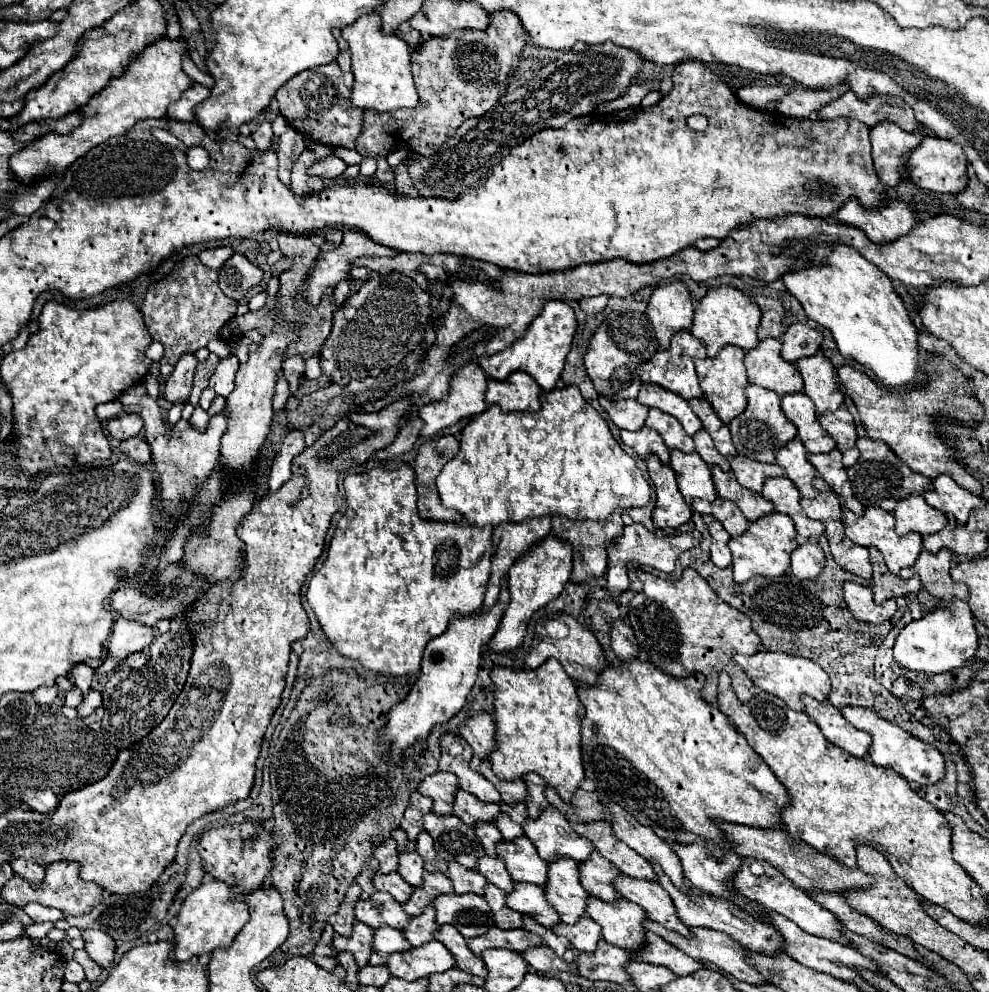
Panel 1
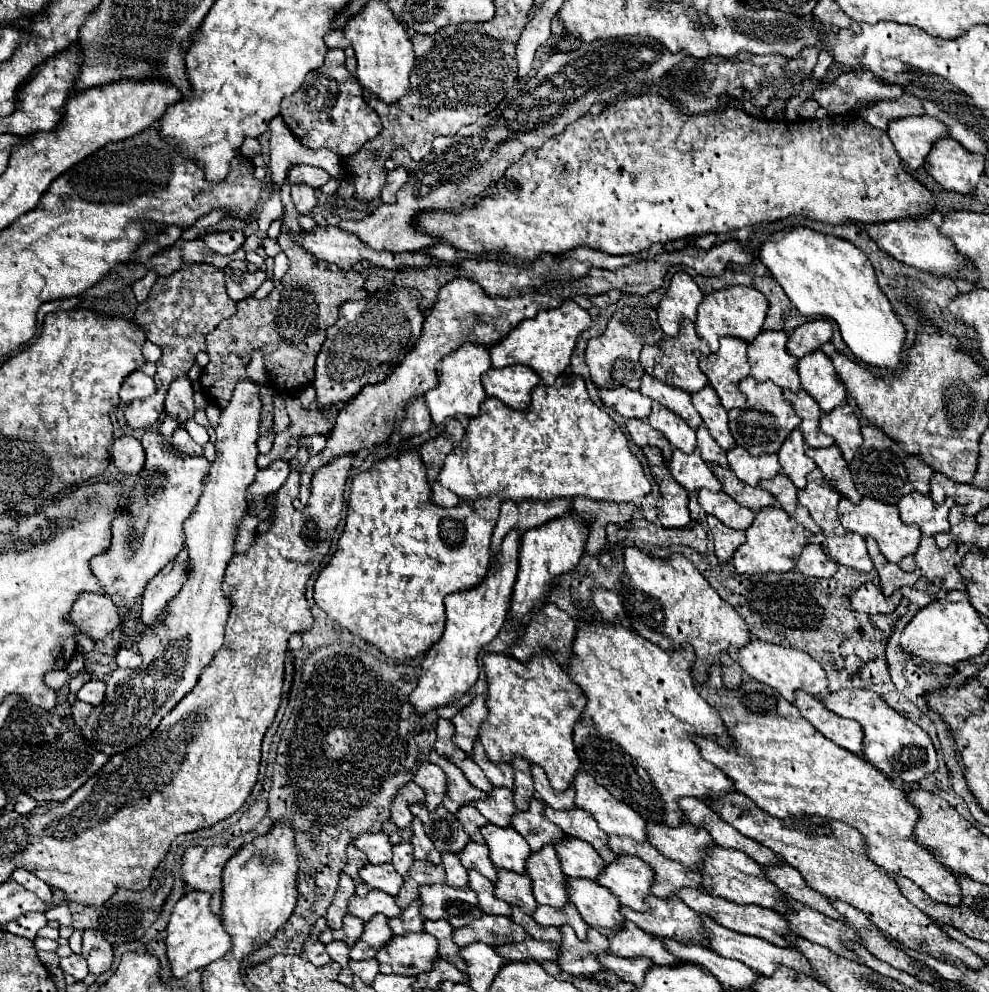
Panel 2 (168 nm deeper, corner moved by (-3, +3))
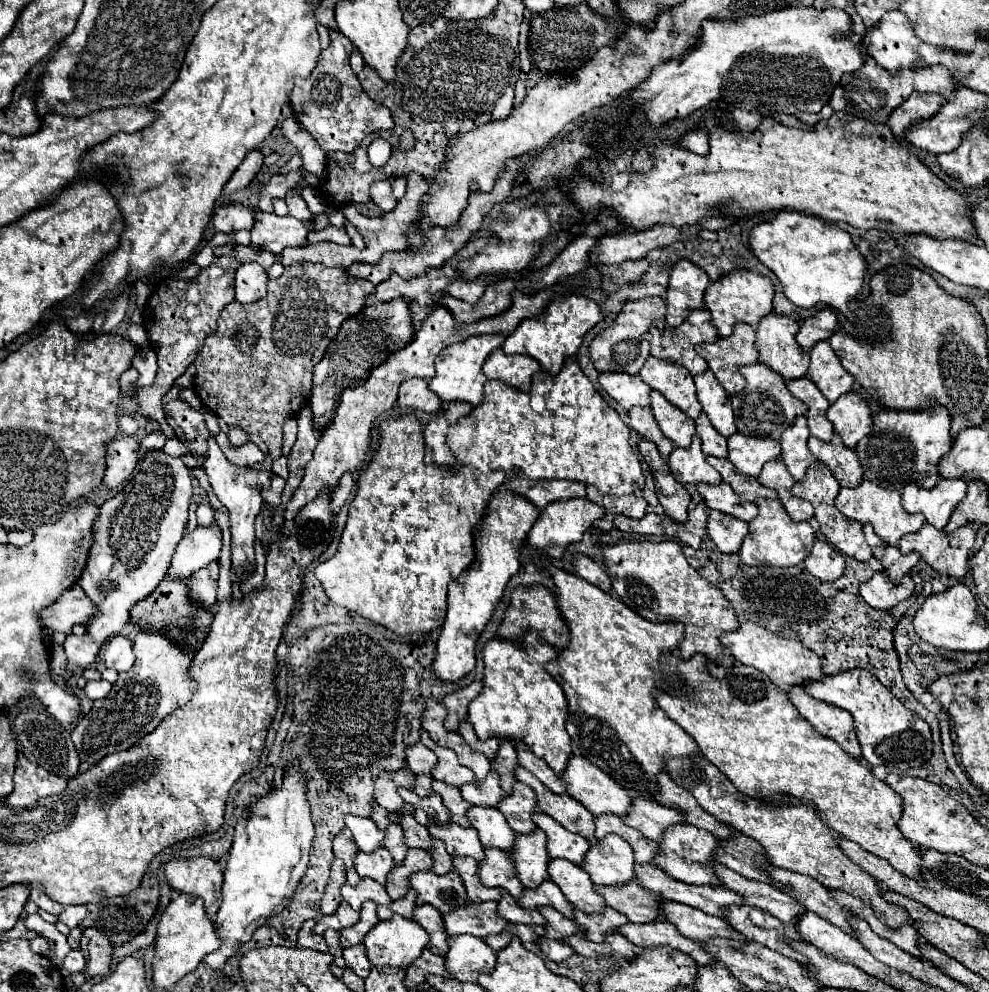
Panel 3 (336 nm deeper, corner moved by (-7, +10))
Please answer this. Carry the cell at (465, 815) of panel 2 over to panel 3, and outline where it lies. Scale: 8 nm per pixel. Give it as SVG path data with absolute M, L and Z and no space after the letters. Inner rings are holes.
M433 780L433 790L441 794L441 798L443 798L443 802L445 802L445 808L451 812L451 820L453 820L455 824L461 824L461 826L465 826L465 828L471 826L469 820L467 820L467 816L465 816L465 812L467 812L471 806L469 806L469 802L465 802L465 800L461 798L461 794L459 794L457 788Z

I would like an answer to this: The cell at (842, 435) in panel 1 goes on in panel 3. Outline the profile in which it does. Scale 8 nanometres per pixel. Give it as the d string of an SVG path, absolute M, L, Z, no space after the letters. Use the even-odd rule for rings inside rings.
M847 392L835 404L831 404L827 410L827 418L833 422L835 432L849 448L855 448L855 444L863 436L867 436L873 426L871 408L857 392Z

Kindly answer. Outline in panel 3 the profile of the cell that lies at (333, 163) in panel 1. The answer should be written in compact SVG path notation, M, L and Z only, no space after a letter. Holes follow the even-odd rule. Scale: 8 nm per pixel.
M289 172L289 174L285 174L285 176L281 176L281 174L271 176L269 182L267 182L267 186L261 190L259 210L271 212L271 210L273 210L271 200L273 200L273 198L285 198L285 194L287 194L289 190L301 188L301 182L303 182L301 172Z

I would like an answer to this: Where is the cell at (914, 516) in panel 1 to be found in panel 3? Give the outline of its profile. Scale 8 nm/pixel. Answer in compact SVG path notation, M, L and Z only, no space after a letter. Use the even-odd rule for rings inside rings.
M941 478L931 490L925 490L919 484L911 482L903 488L901 504L907 512L921 512L927 524L943 530L951 518L951 512L965 498L965 494L967 482L959 478Z

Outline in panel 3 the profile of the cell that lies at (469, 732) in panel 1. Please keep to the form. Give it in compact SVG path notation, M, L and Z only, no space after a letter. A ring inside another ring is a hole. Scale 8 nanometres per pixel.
M475 680L471 684L467 684L465 688L451 692L443 698L443 704L447 708L447 718L445 718L447 730L457 730L457 722L461 722L461 718L467 718L467 706L479 694L481 688L483 688L483 684L479 680Z

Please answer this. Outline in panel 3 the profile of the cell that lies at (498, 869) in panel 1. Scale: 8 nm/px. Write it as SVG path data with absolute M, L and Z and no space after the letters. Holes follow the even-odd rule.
M433 824L427 826L429 834L433 838L439 838L445 842L445 848L451 856L471 856L475 860L481 860L483 846L477 838L477 832L473 828L463 828L459 824Z

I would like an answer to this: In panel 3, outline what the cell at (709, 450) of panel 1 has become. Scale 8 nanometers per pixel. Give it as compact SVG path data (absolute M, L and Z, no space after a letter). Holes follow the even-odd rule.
M701 414L695 420L697 426L697 436L701 438L701 450L707 456L717 456L717 458L727 458L727 438L721 436L713 424L709 422L707 414Z

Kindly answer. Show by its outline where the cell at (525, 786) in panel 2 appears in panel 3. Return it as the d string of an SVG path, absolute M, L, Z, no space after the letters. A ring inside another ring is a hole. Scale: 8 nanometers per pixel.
M501 740L499 744L499 752L497 752L497 758L493 758L491 762L491 768L499 774L499 780L501 780L501 788L505 790L505 794L513 788L513 782L517 780L513 770L517 768L517 756L515 756L515 748L509 740Z

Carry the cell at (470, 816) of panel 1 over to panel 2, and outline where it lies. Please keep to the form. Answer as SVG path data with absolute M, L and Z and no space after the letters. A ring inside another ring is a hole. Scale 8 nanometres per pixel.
M431 753L431 755L429 755L429 761L435 763L435 765L439 765L439 767L445 771L447 779L449 779L449 791L447 791L447 795L445 795L443 805L445 805L451 813L457 813L459 807L463 807L463 805L475 803L475 801L479 801L479 799L487 799L487 797L485 797L487 793L483 793L483 791L479 791L477 787L469 785L467 777L465 777L465 775L457 769L457 765L453 765L449 759L445 759L445 757L437 755L437 753Z

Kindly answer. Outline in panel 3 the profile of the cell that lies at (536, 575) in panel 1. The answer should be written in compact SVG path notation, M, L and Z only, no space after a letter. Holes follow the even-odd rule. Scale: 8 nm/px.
M569 498L569 500L557 500L551 502L547 508L541 510L541 516L537 518L537 522L533 524L533 528L527 534L527 542L535 548L545 550L549 556L553 558L561 558L565 548L577 540L581 540L581 536L585 534L585 530L593 524L593 520L601 518L605 514L603 506L597 506L595 502L587 500L587 498Z

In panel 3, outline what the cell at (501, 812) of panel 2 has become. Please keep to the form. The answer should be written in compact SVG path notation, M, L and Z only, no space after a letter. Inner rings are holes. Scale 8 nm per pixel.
M489 772L485 780L473 780L469 784L459 786L459 792L467 802L475 806L495 806L505 796L499 786L499 778L493 772Z

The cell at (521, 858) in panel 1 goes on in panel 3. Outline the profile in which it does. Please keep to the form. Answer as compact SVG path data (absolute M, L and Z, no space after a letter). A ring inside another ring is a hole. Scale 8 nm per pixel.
M473 806L471 810L467 810L465 816L469 824L477 830L483 846L493 846L499 850L507 850L509 846L513 846L515 832L509 830L503 814L497 808Z

